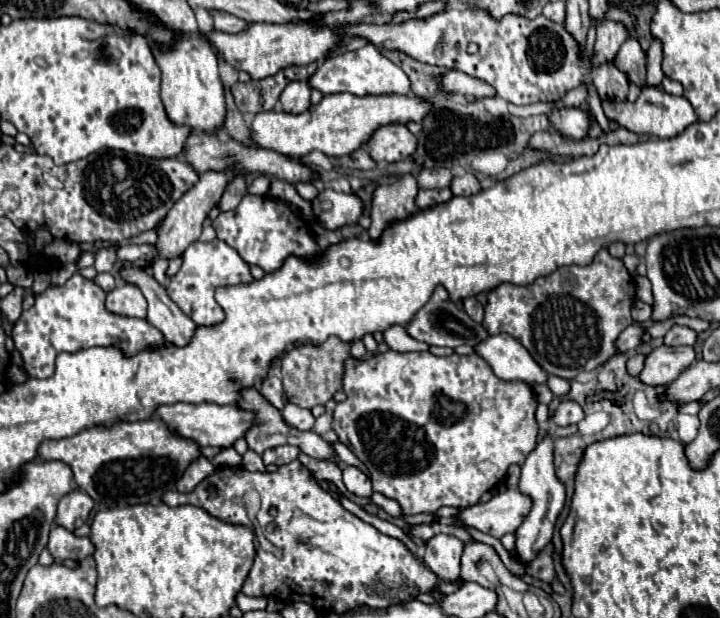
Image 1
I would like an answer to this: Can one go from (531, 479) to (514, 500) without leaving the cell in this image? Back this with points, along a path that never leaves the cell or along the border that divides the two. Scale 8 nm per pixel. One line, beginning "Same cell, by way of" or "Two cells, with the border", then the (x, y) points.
Two cells, with the border (514, 534), (532, 508), (532, 502), (529, 500), (529, 497), (526, 497), (523, 493), (520, 493), (520, 490), (517, 490)

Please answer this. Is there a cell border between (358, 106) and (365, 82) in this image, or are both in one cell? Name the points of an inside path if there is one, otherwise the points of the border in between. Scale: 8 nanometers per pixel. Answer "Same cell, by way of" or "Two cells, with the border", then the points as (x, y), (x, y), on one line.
Two cells, with the border (323, 95), (351, 93), (352, 95), (357, 95), (358, 97), (365, 97), (392, 95), (411, 96), (411, 94)

